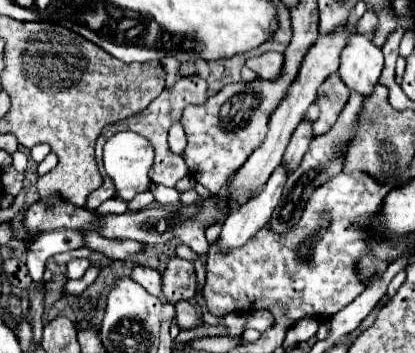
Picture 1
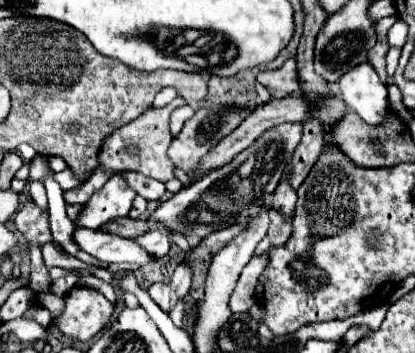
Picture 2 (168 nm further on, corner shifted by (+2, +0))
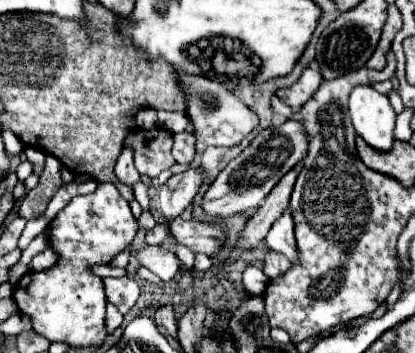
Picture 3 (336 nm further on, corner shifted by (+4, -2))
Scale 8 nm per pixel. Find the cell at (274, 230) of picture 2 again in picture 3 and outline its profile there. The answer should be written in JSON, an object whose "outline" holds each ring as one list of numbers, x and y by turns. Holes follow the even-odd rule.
{"outline":[[268,249,266,253,266,259,264,259,264,271,270,279,278,277,280,273,284,273,284,269,288,269,292,263,282,255,282,253,276,253,274,249]]}

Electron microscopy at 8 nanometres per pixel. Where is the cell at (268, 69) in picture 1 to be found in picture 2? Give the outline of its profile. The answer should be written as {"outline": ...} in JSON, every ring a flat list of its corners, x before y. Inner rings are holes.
{"outline":[[288,59,276,71,262,71,258,75,258,81,270,91,272,97,288,97,288,95,300,91,298,69,296,69,296,61,294,59]]}

